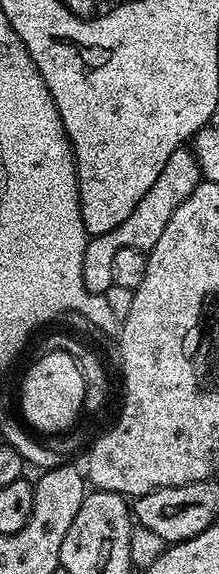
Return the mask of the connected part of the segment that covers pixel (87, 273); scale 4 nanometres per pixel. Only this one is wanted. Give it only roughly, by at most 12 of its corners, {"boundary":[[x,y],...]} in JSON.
{"boundary":[[172,151],[120,227],[87,240],[88,292],[115,285],[121,249],[148,251],[192,195],[198,162]]}

